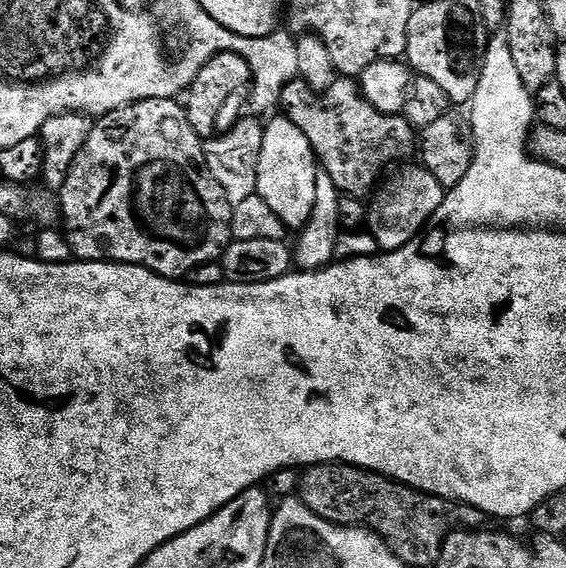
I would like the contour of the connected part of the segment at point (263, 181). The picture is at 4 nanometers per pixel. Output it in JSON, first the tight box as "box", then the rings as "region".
{"box":[256,116,319,231],"region":[[[270,116],[265,125],[263,135],[263,151],[259,155],[259,171],[257,172],[257,191],[256,196],[263,198],[279,219],[283,219],[286,230],[300,231],[311,219],[311,211],[315,211],[315,187],[319,172],[319,162],[317,154],[314,153],[307,135],[296,123],[287,116]]]}

